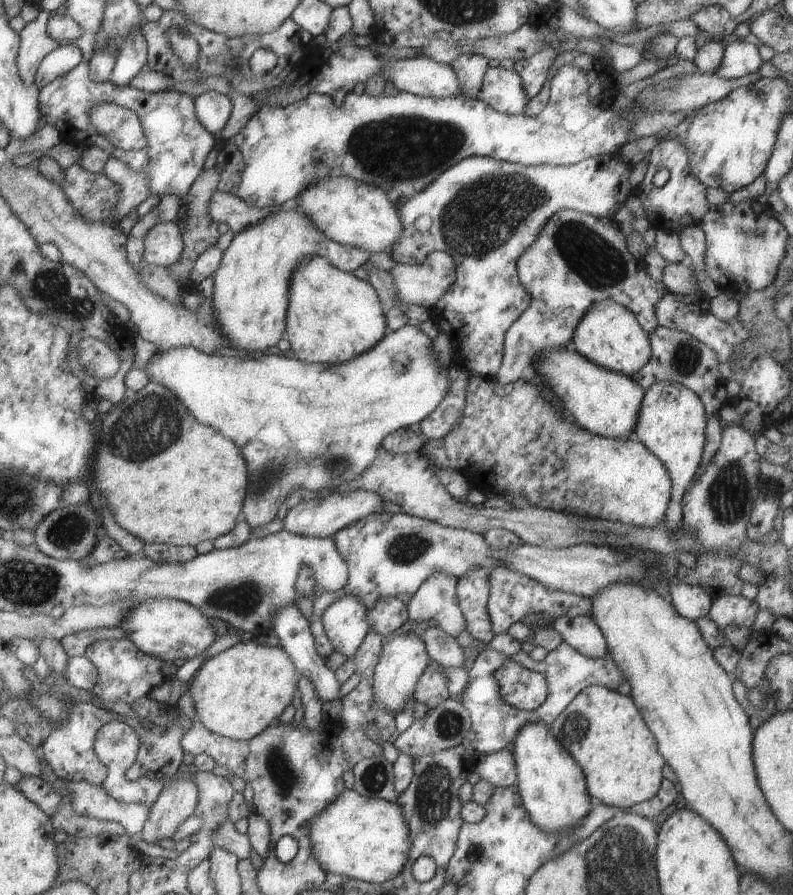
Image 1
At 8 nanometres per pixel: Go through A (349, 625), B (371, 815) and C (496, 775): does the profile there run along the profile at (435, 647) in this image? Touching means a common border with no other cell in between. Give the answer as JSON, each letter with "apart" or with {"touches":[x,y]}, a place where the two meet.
{"A":"apart","B":"apart","C":"apart"}

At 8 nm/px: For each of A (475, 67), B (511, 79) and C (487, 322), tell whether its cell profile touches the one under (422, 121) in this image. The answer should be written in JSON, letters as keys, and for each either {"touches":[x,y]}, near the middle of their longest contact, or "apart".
{"A":{"touches":[467,97]},"B":{"touches":[497,110]},"C":{"touches":[505,160]}}

